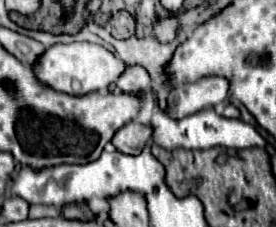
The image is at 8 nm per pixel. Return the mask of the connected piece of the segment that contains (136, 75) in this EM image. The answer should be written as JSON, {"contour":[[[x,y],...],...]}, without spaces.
{"contour":[[[134,64],[134,66],[126,66],[126,70],[120,74],[120,78],[116,80],[116,86],[124,92],[132,92],[132,90],[140,90],[140,92],[150,92],[150,76],[148,72]]]}

